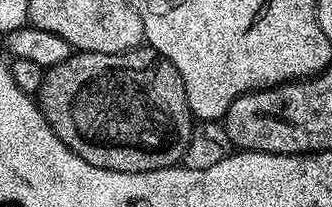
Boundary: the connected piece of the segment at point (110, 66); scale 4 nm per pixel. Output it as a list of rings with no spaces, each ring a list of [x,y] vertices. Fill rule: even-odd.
[[[138,47],[130,49],[127,53],[82,53],[74,52],[63,63],[45,70],[45,78],[41,84],[41,90],[35,95],[35,100],[41,107],[41,113],[45,117],[45,122],[55,131],[55,135],[69,148],[75,155],[79,155],[91,167],[103,167],[107,171],[119,171],[120,173],[142,173],[152,169],[174,168],[184,158],[188,149],[189,140],[195,126],[193,112],[189,109],[187,95],[183,87],[183,79],[179,71],[165,57],[161,57],[155,50],[148,47]]]

